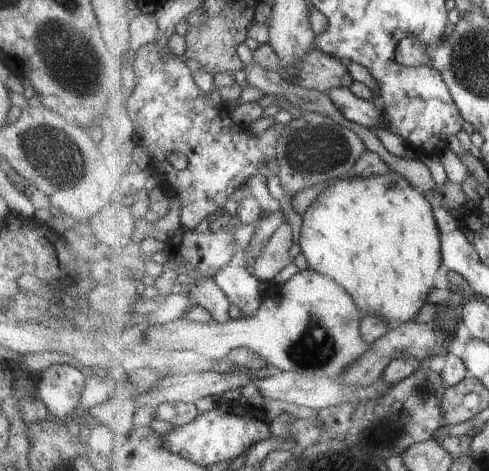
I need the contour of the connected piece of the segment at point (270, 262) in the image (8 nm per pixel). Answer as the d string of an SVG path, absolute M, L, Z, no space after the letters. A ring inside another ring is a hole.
M286 223L276 230L276 234L270 238L270 242L265 246L261 258L253 267L252 272L262 281L270 282L292 262L296 262L292 254L292 228Z

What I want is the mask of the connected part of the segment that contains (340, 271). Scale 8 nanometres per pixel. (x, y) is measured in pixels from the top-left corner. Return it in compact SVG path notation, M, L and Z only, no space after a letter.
M393 170L389 175L376 175L373 177L362 178L354 177L353 179L342 178L339 182L328 190L325 190L318 200L310 207L310 210L303 216L302 235L300 244L302 254L307 260L310 268L320 271L322 274L328 275L342 286L355 298L358 306L361 308L366 318L368 315L376 315L382 317L389 323L404 324L416 321L417 316L422 312L422 309L428 304L430 294L434 292L434 288L440 288L444 285L443 276L443 238L435 215L435 205L430 200L424 191L420 190L406 176Z

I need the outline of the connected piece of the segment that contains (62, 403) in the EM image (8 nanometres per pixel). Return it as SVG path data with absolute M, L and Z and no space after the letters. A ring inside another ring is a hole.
M61 362L37 374L36 396L48 408L48 418L67 422L79 403L86 376L75 367Z

